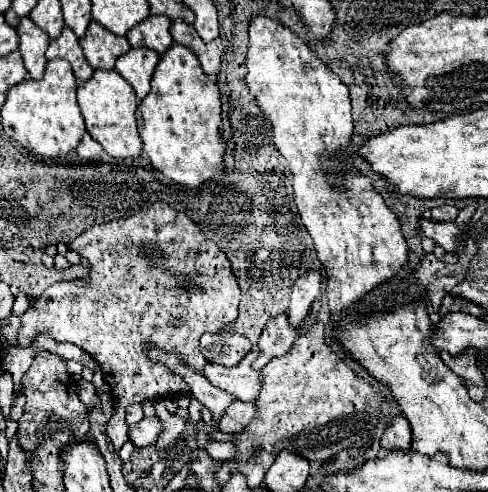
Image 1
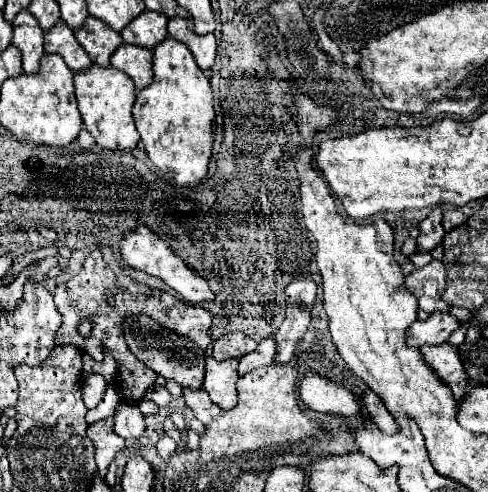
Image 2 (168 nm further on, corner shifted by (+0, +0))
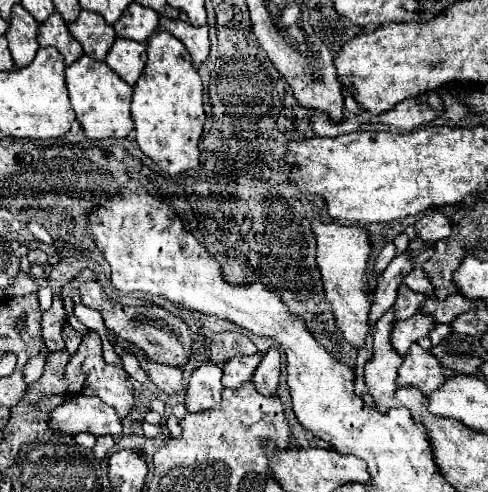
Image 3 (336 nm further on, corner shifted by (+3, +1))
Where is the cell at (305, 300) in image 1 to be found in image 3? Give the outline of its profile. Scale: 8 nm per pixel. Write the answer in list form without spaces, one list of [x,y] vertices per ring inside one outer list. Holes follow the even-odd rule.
[[[272,348],[264,354],[262,362],[258,364],[256,372],[254,372],[254,382],[256,388],[262,394],[274,394],[278,390],[278,382],[280,382],[280,362],[282,362],[282,354],[278,348]]]

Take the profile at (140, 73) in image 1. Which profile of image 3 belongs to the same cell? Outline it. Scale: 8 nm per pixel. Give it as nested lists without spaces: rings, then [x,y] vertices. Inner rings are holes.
[[[118,38],[106,56],[106,64],[124,82],[134,86],[146,66],[146,46],[128,38]]]

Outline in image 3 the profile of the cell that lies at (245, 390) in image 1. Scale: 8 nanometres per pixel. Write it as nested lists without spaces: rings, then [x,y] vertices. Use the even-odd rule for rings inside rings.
[[[204,362],[196,368],[188,382],[188,412],[204,412],[208,408],[220,408],[222,402],[222,366]]]

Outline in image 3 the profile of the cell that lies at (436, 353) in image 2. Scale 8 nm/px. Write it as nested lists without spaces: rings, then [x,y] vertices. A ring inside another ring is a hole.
[[[412,344],[402,366],[398,368],[398,386],[416,386],[428,396],[428,392],[440,388],[444,380],[446,376],[440,360],[420,344]]]

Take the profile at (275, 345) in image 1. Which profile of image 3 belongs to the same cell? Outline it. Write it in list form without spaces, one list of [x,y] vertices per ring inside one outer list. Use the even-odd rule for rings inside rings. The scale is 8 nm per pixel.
[[[252,354],[252,356],[236,356],[232,360],[228,360],[224,364],[224,376],[222,376],[222,384],[228,386],[228,388],[240,388],[242,382],[246,382],[256,366],[260,364],[262,360],[262,354]]]

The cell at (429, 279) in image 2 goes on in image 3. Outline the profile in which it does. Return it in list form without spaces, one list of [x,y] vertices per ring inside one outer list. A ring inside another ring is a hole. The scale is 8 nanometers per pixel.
[[[406,284],[400,286],[398,290],[398,298],[394,302],[394,310],[396,310],[396,318],[398,320],[406,320],[406,318],[412,318],[426,302],[426,296],[420,294],[420,292],[414,292],[410,290]]]

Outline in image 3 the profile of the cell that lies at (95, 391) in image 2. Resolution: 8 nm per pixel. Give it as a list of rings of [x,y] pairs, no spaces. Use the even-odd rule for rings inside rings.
[[[74,396],[50,414],[50,426],[62,434],[90,432],[94,436],[120,434],[122,420],[118,412],[98,396]]]

